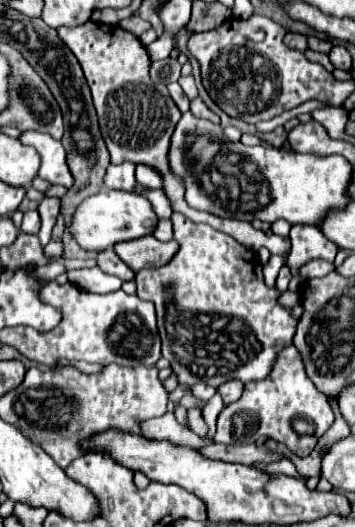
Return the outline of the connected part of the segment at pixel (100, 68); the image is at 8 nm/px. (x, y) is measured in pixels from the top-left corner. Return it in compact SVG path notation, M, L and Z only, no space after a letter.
M91 20L77 28L61 26L57 28L57 34L63 40L63 44L75 54L75 58L79 60L85 72L87 84L93 94L93 104L99 116L101 134L109 148L113 164L133 162L133 164L145 164L155 168L163 178L163 192L171 202L171 210L183 214L191 222L209 224L211 228L233 236L239 244L251 250L259 250L261 246L265 246L269 248L271 254L289 254L289 248L291 248L289 238L281 238L275 234L267 236L265 232L255 230L251 224L243 224L239 220L223 220L207 212L199 212L183 200L183 182L177 176L171 176L171 170L167 164L167 144L171 140L171 132L175 130L175 124L181 118L181 112L171 100L169 92L155 92L153 82L149 78L151 60L137 36L123 30L121 26L97 24Z

